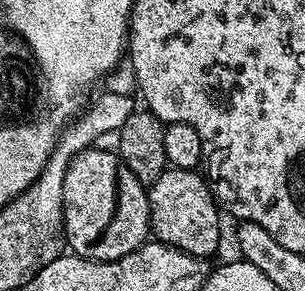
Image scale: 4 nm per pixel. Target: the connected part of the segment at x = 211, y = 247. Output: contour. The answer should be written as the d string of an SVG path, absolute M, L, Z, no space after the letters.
M168 167L146 192L147 208L151 211L149 228L158 243L180 248L188 256L200 258L208 258L218 250L221 208L206 179L198 171Z

